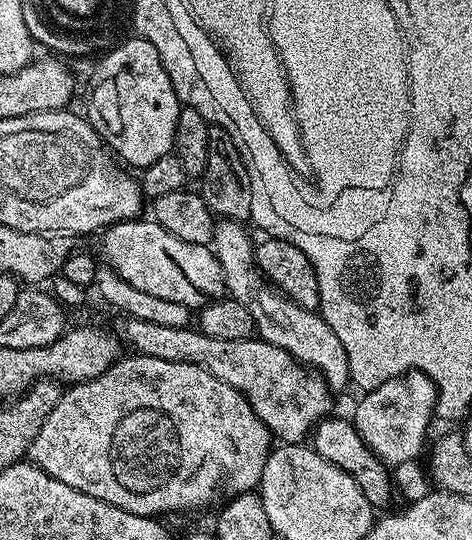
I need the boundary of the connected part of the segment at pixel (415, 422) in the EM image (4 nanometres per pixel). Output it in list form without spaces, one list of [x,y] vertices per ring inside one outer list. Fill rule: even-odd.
[[[408,371],[384,381],[384,385],[365,392],[361,398],[352,414],[352,422],[372,453],[376,453],[376,457],[380,457],[390,469],[400,466],[402,462],[418,459],[422,446],[423,451],[427,446],[426,434],[430,431],[430,422],[436,419],[436,388],[433,381],[422,371]]]

